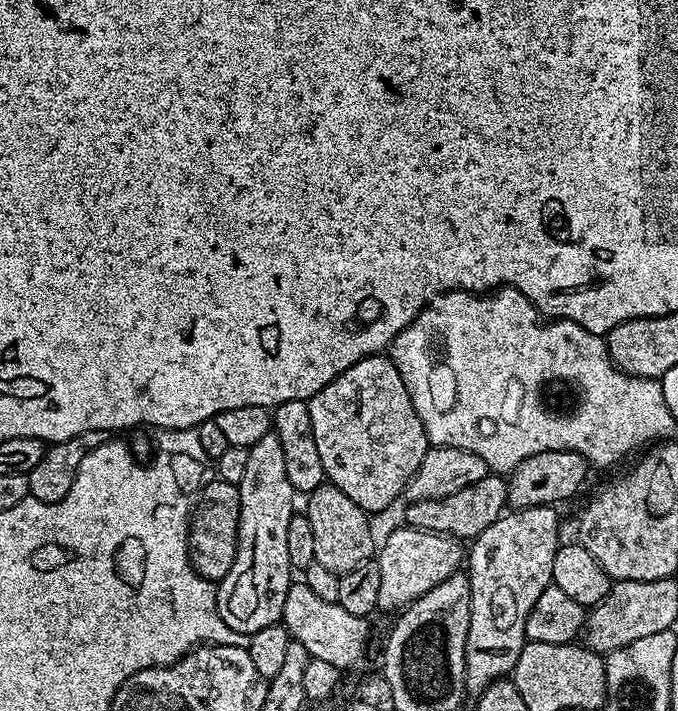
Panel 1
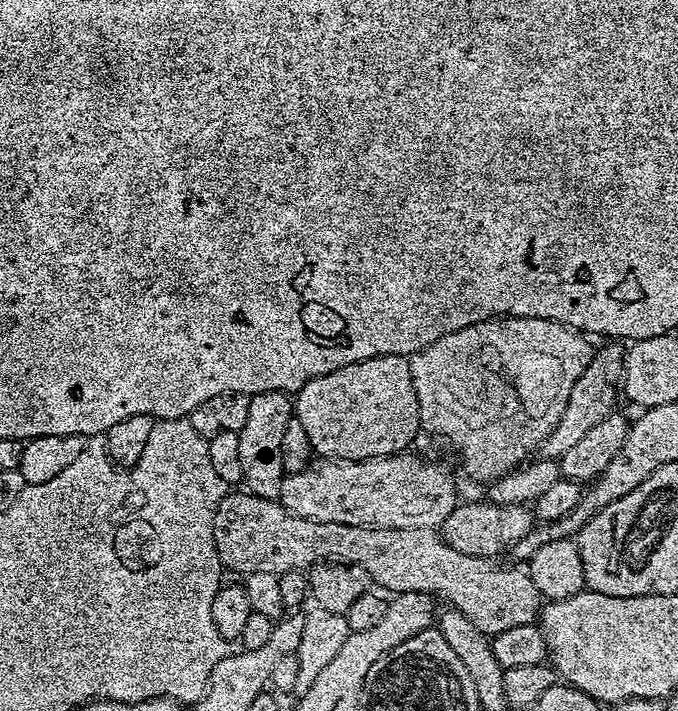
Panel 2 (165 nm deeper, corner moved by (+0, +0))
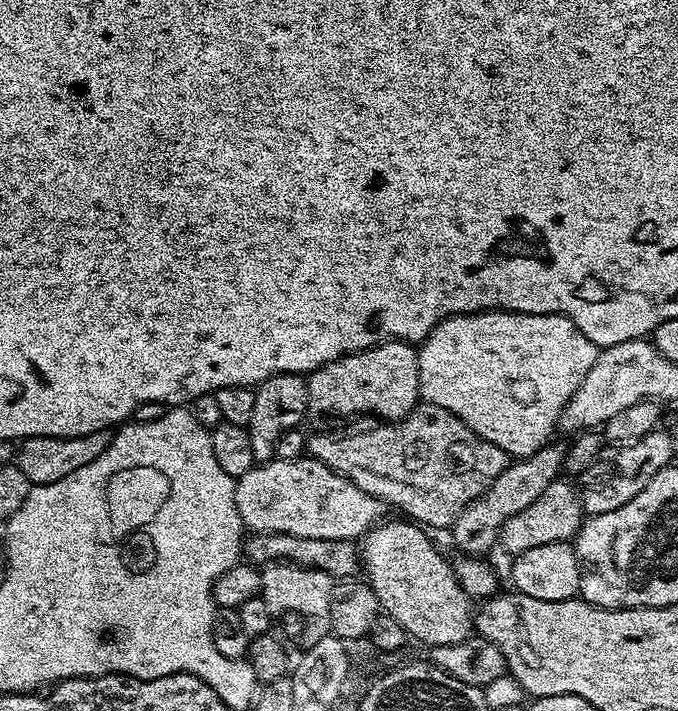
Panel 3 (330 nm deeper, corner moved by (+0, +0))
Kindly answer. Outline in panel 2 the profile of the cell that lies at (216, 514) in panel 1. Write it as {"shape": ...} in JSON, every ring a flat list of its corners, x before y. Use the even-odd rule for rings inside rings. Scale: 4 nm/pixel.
{"shape":[[247,490,229,491,218,502,214,514,214,542,221,565,245,564,248,570,259,569,273,556,277,573,300,572,302,566,294,562,300,544,308,533,308,548,320,552,326,542,338,541,335,552,345,563,362,566,372,576,373,585,380,586,388,580,392,594,406,591,428,592,452,600,455,611,466,614,478,630,493,638,503,631,533,623,541,615,542,597,538,586,523,567,507,568,496,564,491,556,462,554,454,550,437,529,415,528,358,528,339,524,336,530,328,524,318,524,296,516,280,503,254,496]]}

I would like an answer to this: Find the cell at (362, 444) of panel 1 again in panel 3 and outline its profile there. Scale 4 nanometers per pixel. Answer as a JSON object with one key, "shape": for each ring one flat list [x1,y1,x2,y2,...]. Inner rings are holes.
{"shape":[[385,340,383,344,376,344,372,348,367,348,366,350,362,350,361,352,355,352,354,354,350,354,349,356,343,356,342,358,338,358,334,362,330,362,329,364,323,364,321,368,315,368,314,371,307,377,306,383,308,385,308,412,311,415,316,416,376,416,372,418,379,418,384,422,395,422,401,420,402,418,406,418,411,412,416,408,418,401,421,399,420,394,420,379,418,378,418,352,415,347,411,343,405,342,403,340]]}

